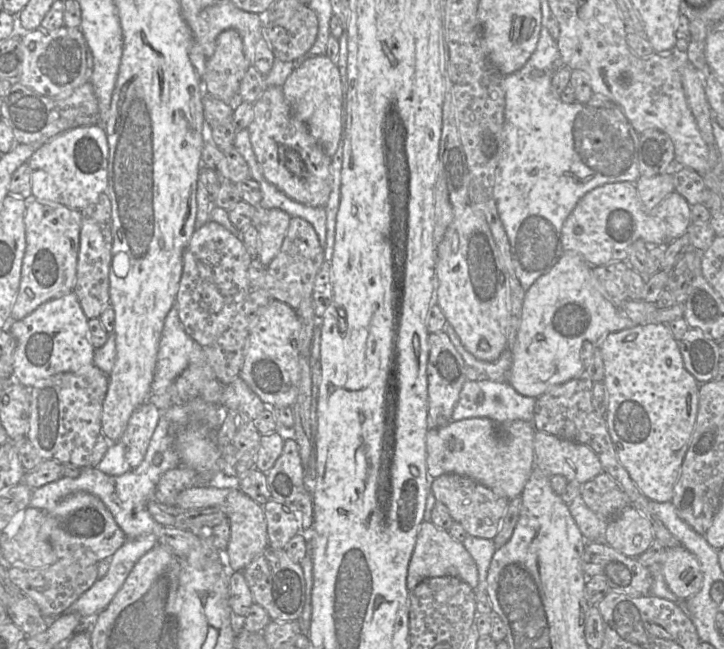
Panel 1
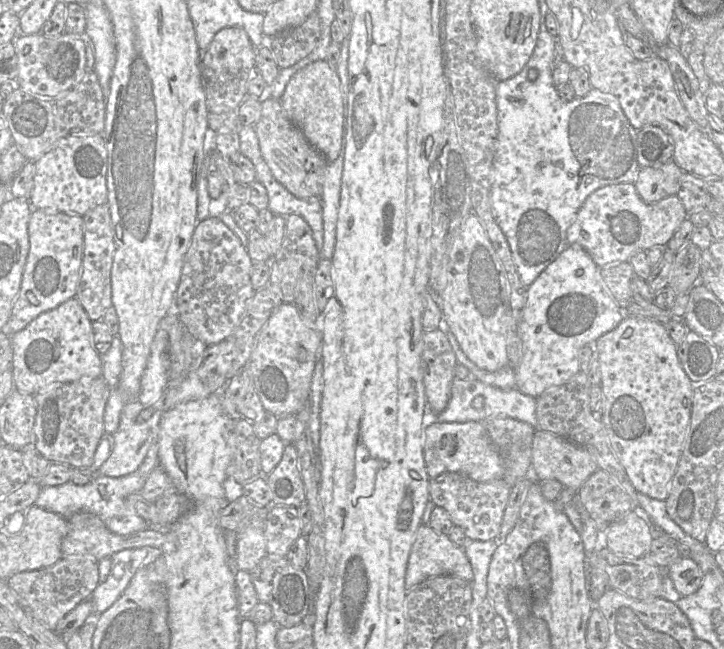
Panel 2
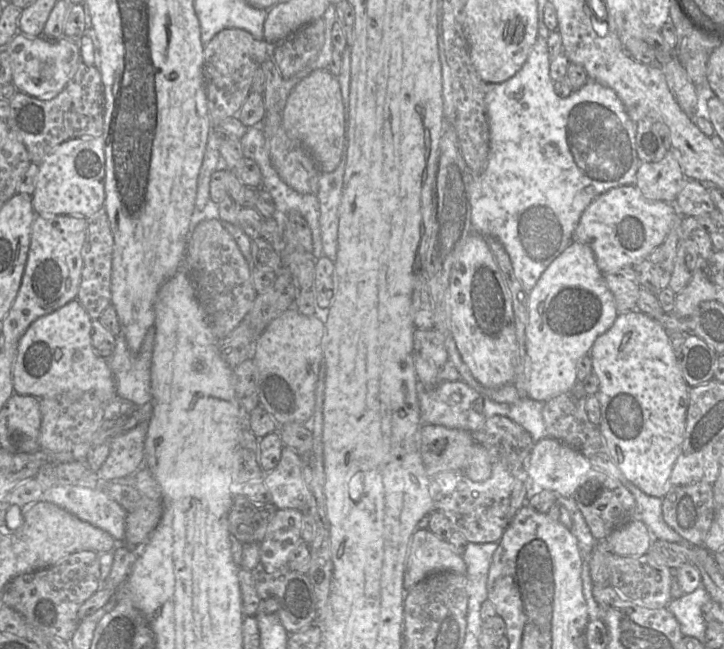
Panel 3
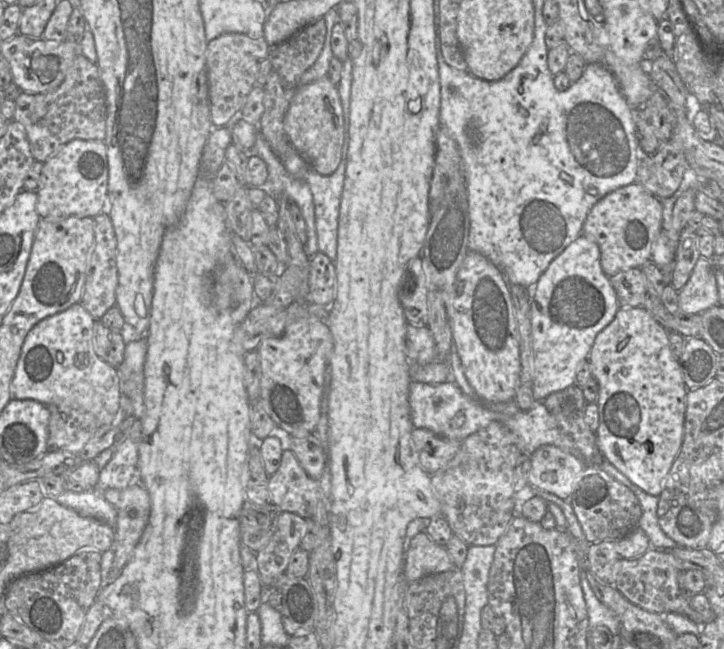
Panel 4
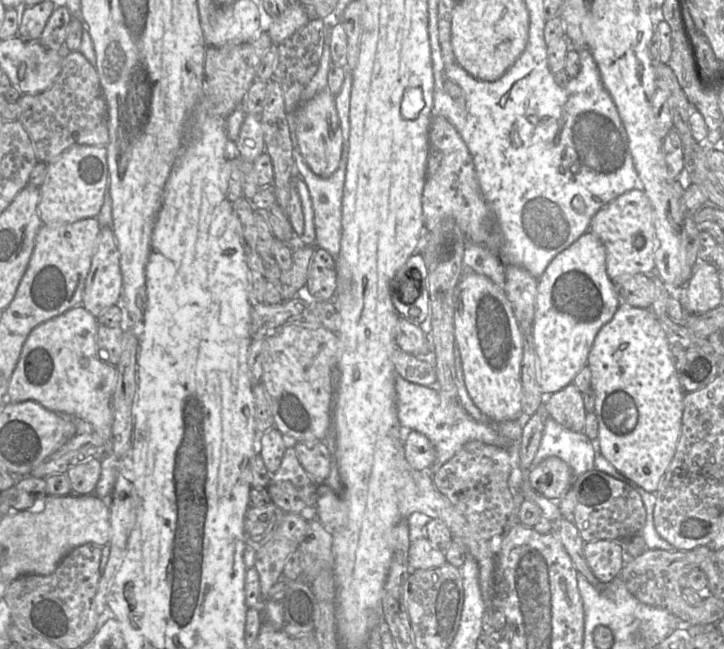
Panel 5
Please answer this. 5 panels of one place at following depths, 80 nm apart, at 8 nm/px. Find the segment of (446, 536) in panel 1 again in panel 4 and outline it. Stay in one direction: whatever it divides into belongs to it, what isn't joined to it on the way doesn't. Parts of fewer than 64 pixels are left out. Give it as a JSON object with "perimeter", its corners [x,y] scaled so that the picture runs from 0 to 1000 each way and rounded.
{"perimeter":[[[588,818],[566,832],[557,871],[557,889],[568,898],[593,883],[613,881],[628,874],[616,843],[599,835]]]}

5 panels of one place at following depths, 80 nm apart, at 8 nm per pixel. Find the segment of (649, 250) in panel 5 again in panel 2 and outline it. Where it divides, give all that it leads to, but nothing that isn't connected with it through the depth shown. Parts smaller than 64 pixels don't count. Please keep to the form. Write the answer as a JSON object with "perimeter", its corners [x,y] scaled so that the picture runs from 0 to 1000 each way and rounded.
{"perimeter":[[[873,282],[840,285],[818,296],[808,307],[796,337],[783,354],[783,373],[786,378],[800,378],[805,382],[830,414],[847,405],[867,404],[884,387],[921,381],[949,334],[935,300],[895,314],[884,305]]]}

